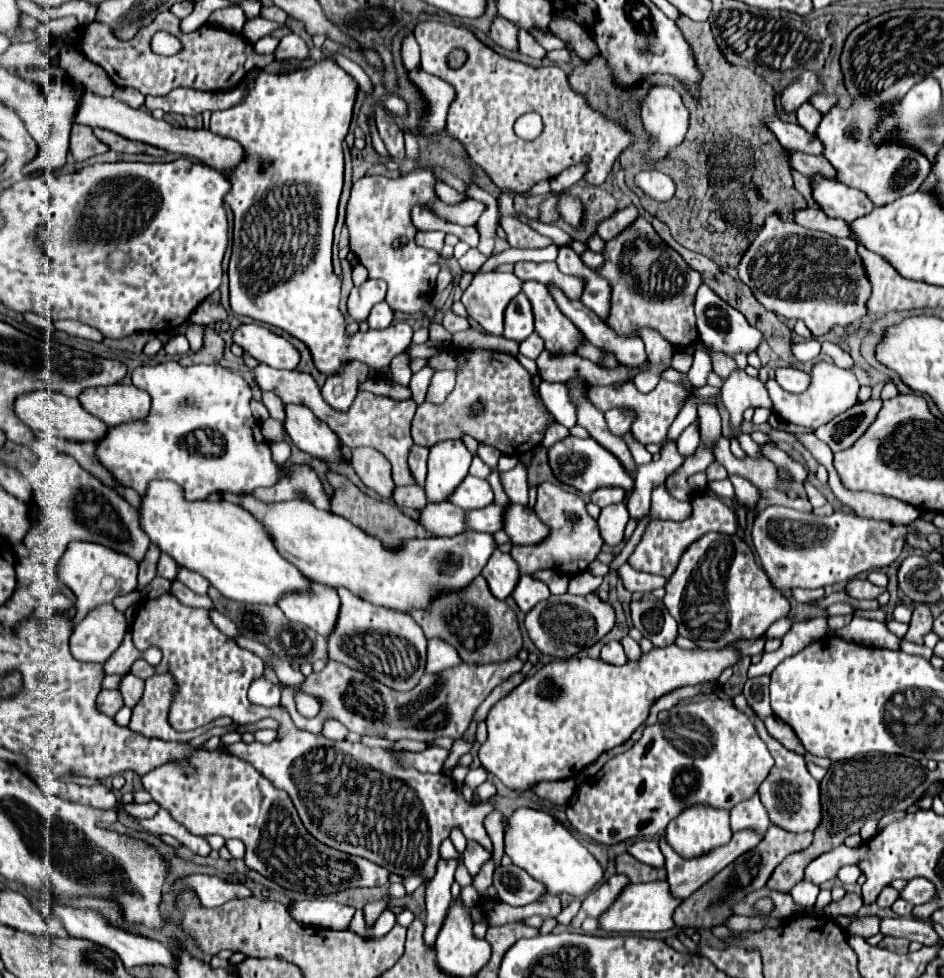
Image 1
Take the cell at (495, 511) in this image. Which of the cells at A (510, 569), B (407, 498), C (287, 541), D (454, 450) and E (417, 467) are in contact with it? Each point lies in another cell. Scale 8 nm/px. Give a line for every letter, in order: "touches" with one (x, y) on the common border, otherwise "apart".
A: apart
B: apart
C: touches (479, 531)
D: apart
E: apart

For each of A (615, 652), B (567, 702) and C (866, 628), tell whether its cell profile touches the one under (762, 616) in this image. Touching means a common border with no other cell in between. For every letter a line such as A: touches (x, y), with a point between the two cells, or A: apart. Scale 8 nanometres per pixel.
A: apart
B: touches (712, 649)
C: apart

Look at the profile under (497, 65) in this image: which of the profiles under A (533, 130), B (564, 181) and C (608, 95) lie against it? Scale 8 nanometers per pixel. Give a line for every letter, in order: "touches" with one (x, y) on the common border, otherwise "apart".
A: touches (523, 114)
B: touches (572, 166)
C: touches (603, 116)

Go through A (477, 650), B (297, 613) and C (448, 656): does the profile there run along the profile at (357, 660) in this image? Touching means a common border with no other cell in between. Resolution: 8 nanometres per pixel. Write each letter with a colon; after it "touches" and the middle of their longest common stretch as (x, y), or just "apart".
A: touches (419, 626)
B: touches (338, 614)
C: touches (426, 655)

